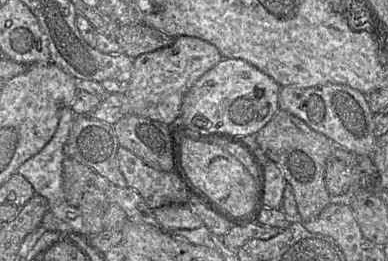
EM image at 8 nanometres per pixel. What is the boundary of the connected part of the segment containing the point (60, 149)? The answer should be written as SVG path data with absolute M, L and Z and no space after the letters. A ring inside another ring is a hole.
M71 107L62 109L61 118L52 138L41 151L22 163L16 171L32 185L35 194L47 199L49 210L64 223L65 228L62 229L62 232L66 233L84 233L81 212L78 207L70 206L66 202L63 190L63 161L66 158L65 144L75 117Z

